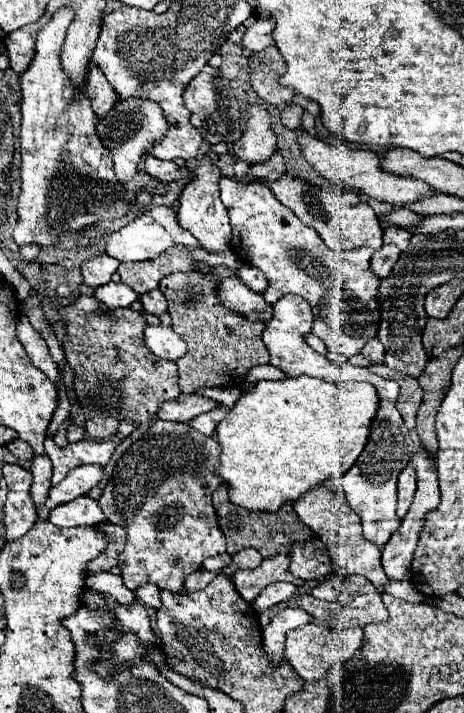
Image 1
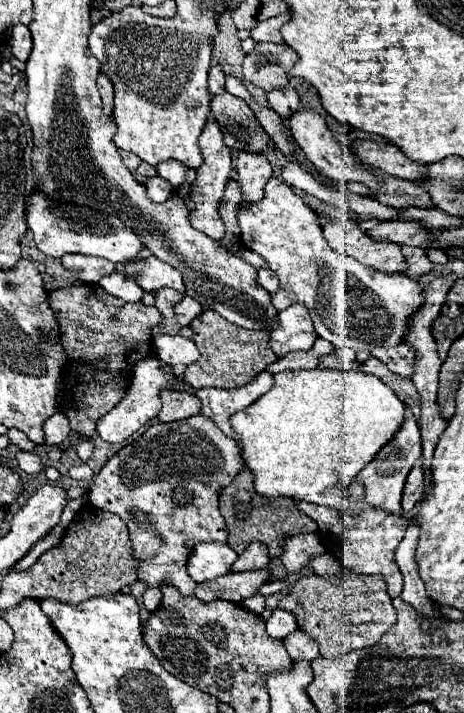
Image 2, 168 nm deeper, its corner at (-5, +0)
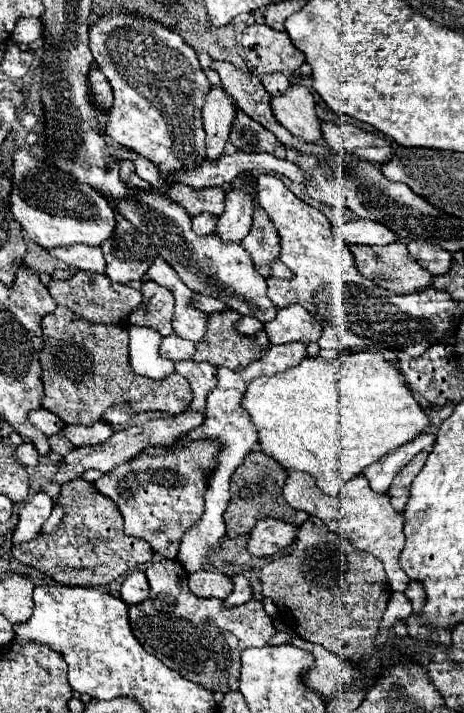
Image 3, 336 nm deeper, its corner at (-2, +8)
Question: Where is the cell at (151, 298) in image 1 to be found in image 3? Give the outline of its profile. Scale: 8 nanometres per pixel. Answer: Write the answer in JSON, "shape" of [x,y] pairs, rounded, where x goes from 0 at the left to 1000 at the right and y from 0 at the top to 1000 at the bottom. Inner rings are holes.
{"shape":[[[422,412],[418,415],[418,432],[431,432],[444,440],[461,440],[461,438],[483,438],[491,435],[487,424],[457,418],[457,415],[440,415],[440,412]]]}

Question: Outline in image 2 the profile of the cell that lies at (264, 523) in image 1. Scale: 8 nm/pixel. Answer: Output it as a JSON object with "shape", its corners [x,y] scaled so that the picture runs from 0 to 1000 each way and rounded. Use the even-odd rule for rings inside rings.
{"shape":[[[524,656],[502,676],[476,687],[472,710],[494,741],[494,766],[511,777],[519,777],[541,760],[567,760],[580,769],[580,783],[593,785],[606,783],[610,763],[623,752],[670,746],[670,727],[640,712],[636,701],[610,696],[601,701],[558,701],[545,687],[545,665],[532,656]]]}

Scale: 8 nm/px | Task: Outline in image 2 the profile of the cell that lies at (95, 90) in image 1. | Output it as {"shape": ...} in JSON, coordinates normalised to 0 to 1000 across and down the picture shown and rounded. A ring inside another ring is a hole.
{"shape":[[[222,101],[209,109],[209,123],[213,123],[213,132],[222,137],[222,157],[231,163],[239,163],[244,160],[244,118]]]}

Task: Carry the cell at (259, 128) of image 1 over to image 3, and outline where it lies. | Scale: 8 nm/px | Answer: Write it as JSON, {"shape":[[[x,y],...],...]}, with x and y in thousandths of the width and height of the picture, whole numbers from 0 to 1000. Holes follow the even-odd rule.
{"shape":[[[534,244],[517,269],[487,269],[487,295],[470,306],[461,328],[487,342],[517,342],[543,317],[543,247]]]}

